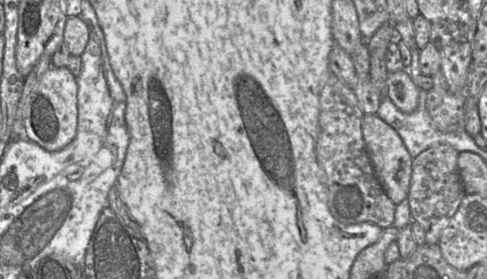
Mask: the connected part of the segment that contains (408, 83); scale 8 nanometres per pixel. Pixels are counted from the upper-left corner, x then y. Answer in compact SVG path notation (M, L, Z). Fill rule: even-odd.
M402 69L389 73L386 81L388 97L404 113L413 112L419 102L420 88L408 71Z

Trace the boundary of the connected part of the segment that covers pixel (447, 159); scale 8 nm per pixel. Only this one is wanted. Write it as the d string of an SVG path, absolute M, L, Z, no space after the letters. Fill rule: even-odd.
M435 144L422 151L412 161L412 176L408 201L412 215L412 221L417 222L425 231L426 244L438 244L442 230L458 210L466 192L458 170L459 152L448 144Z

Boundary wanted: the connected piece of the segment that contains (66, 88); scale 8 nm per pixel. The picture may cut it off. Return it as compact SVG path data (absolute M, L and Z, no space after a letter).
M51 66L27 98L23 125L25 138L48 152L57 152L75 138L78 123L77 78L67 67Z

